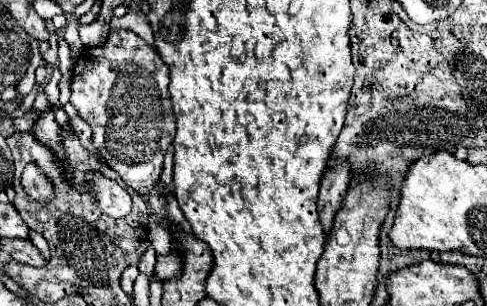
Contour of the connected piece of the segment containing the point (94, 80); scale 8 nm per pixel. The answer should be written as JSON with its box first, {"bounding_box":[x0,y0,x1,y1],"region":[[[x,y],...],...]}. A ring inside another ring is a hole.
{"bounding_box":[70,30,176,192],"region":[[[130,30],[110,32],[100,48],[82,50],[72,70],[70,104],[90,124],[92,146],[136,192],[148,192],[156,186],[164,156],[174,142],[176,124],[168,82],[170,72],[158,52]]]}

